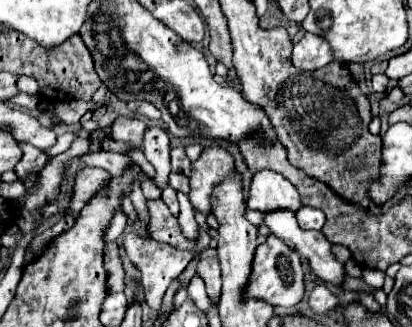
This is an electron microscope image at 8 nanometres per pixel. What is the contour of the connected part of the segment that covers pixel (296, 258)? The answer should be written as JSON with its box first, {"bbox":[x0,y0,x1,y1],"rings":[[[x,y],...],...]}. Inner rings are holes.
{"bbox":[246,236,304,306],"rings":[[[268,236],[264,244],[256,248],[252,276],[246,290],[248,298],[262,298],[272,306],[294,306],[304,298],[304,272],[300,266],[300,254],[284,244],[276,236]]]}

